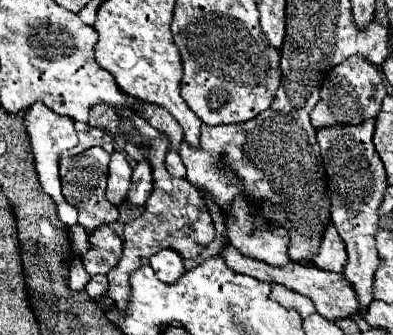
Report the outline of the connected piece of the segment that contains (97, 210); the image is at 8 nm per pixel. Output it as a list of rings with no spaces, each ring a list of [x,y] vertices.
[[[94,146],[86,150],[82,156],[76,158],[62,158],[60,160],[60,180],[62,180],[62,194],[64,198],[78,208],[78,224],[84,228],[100,228],[102,224],[118,220],[118,208],[106,200],[104,190],[106,190],[106,176],[108,176],[108,162],[110,154]]]

